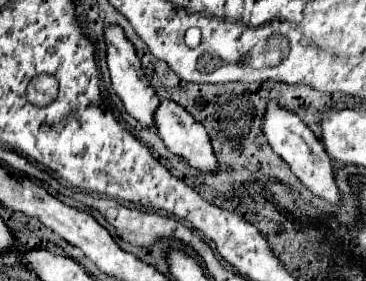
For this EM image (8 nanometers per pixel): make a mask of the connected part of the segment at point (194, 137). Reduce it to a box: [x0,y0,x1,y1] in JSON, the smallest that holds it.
[154,98,218,172]

